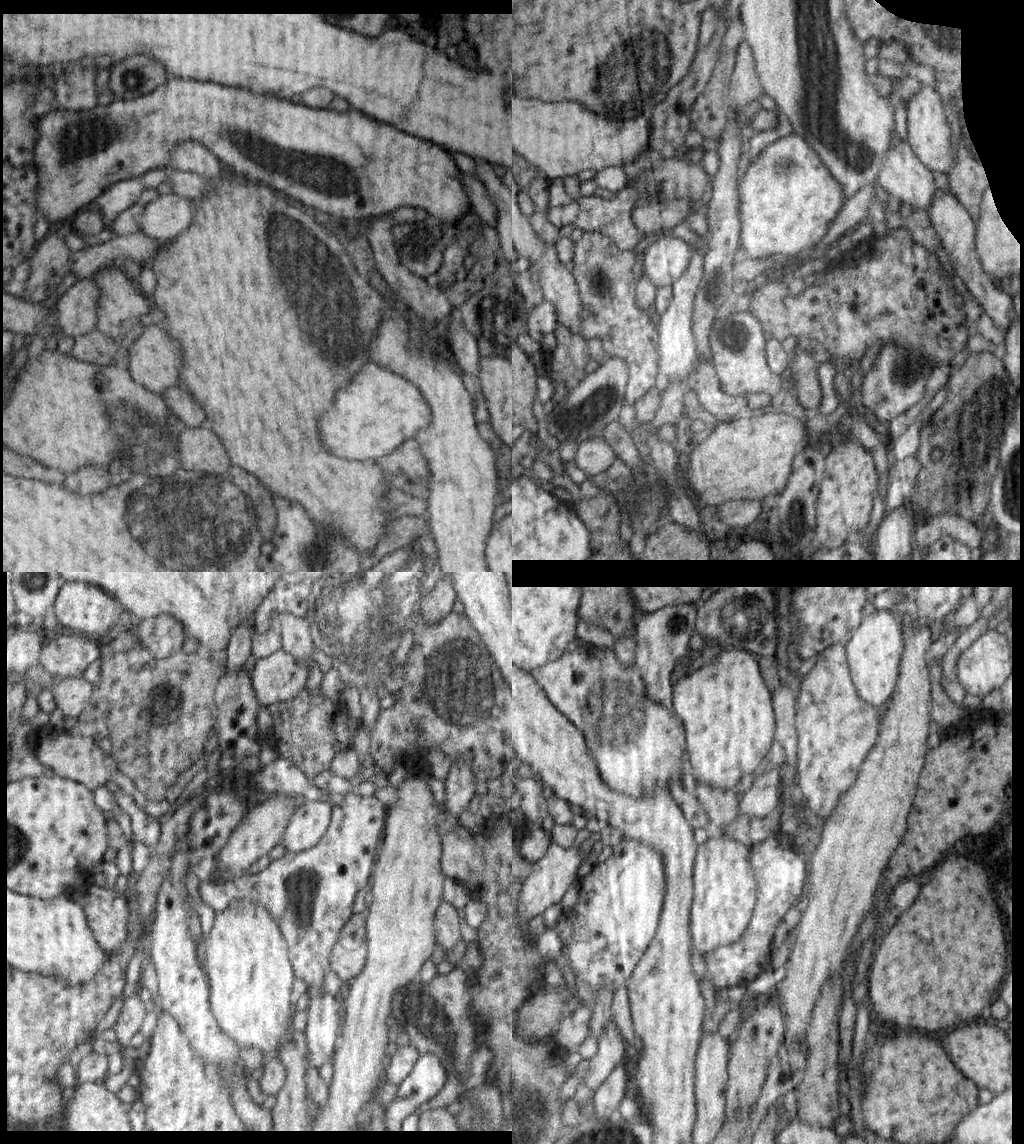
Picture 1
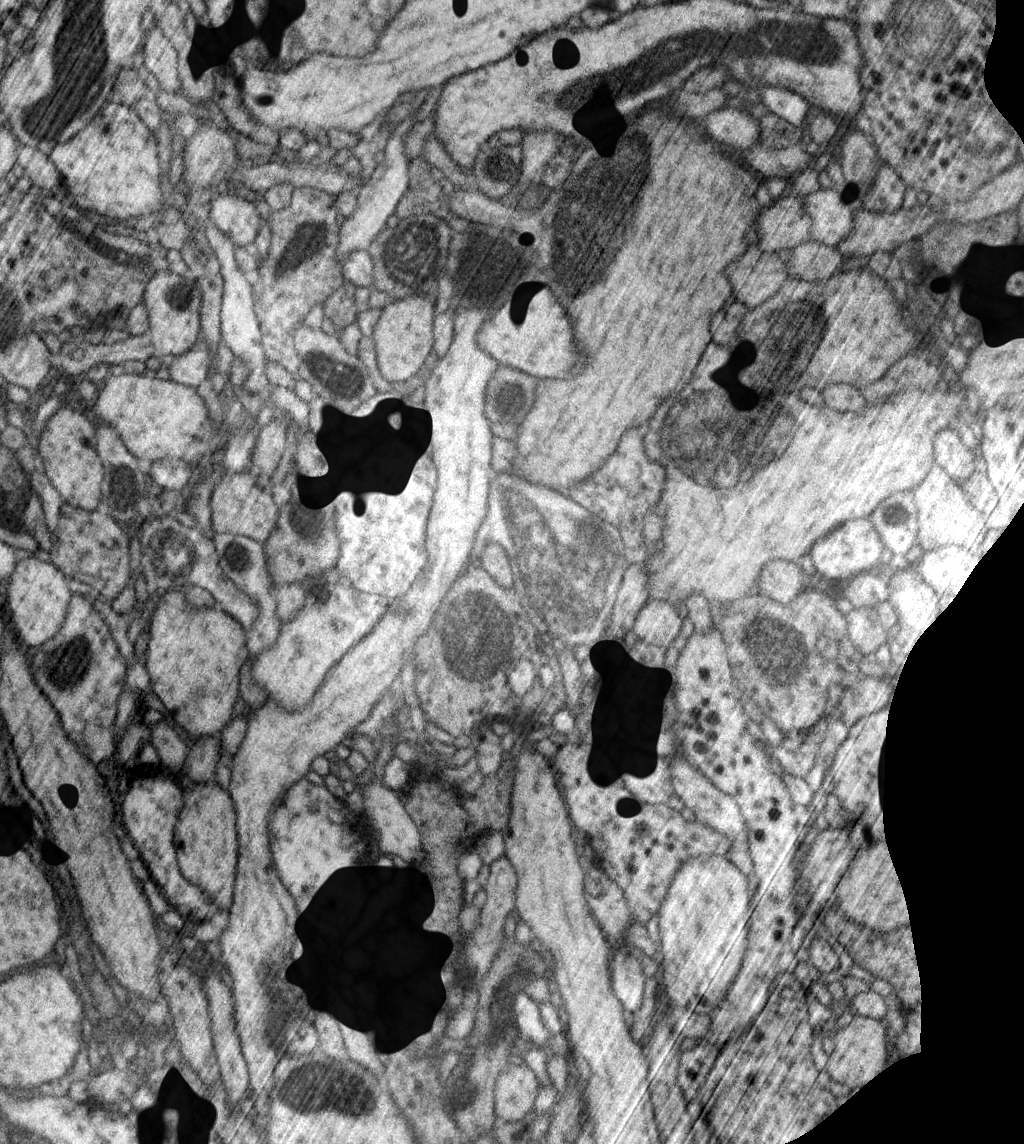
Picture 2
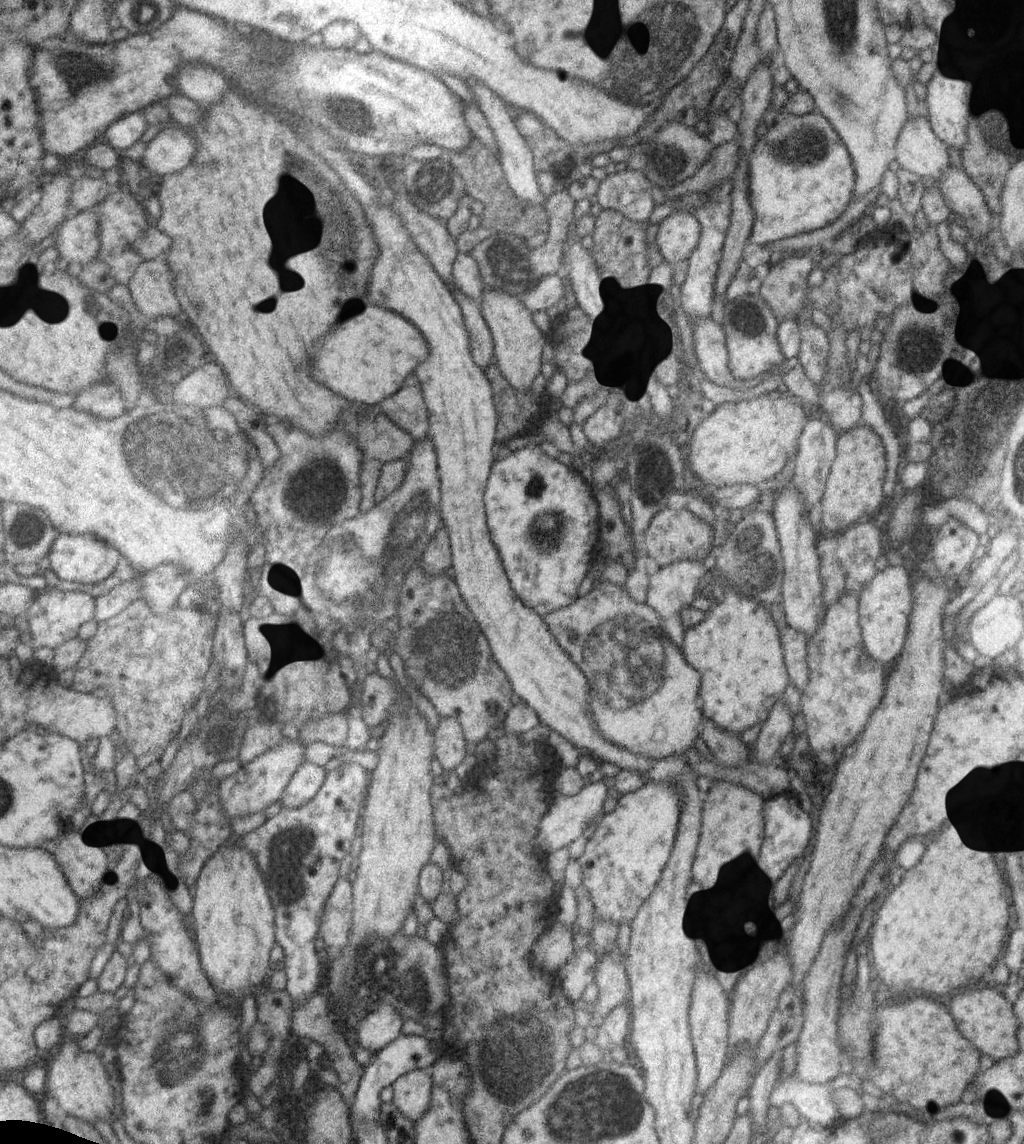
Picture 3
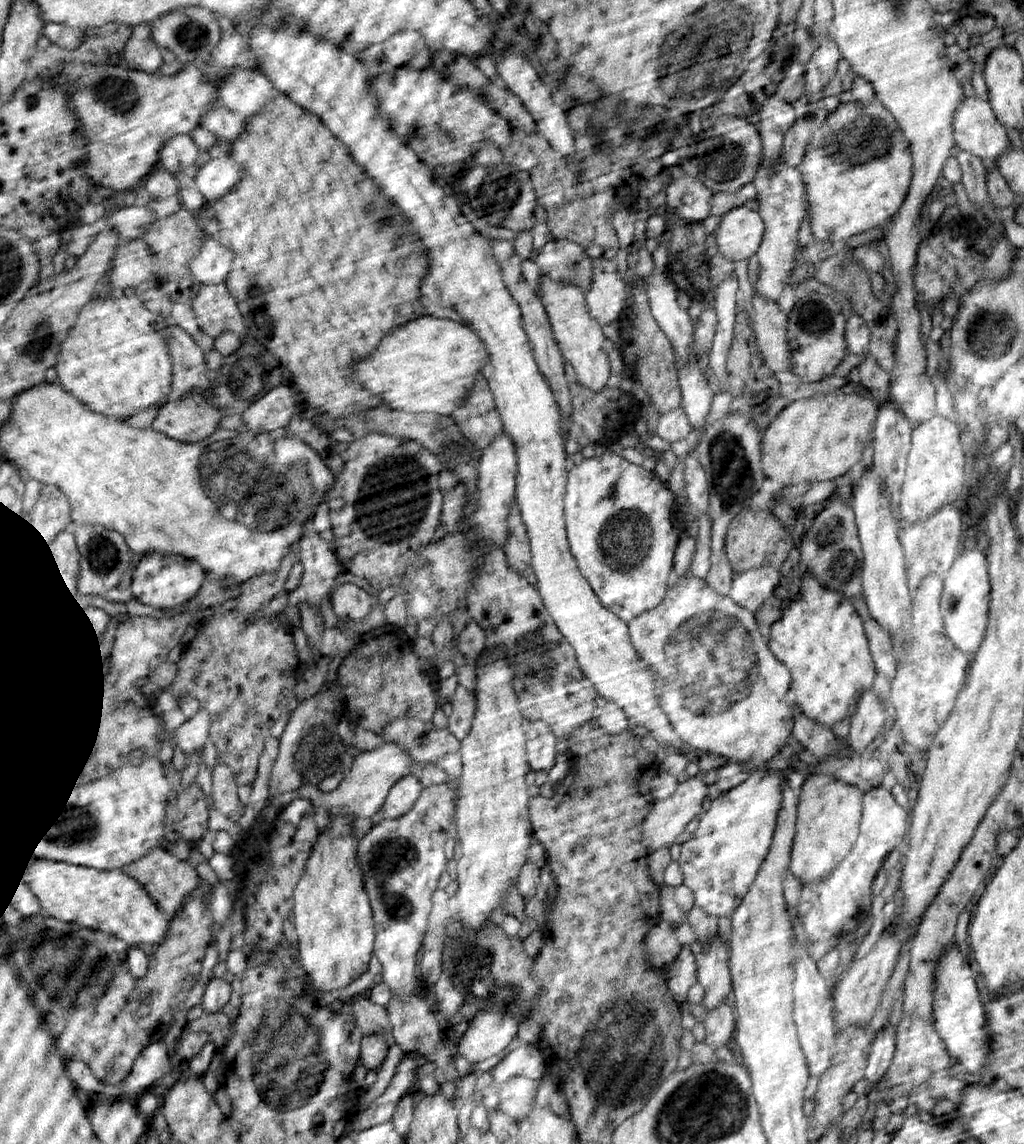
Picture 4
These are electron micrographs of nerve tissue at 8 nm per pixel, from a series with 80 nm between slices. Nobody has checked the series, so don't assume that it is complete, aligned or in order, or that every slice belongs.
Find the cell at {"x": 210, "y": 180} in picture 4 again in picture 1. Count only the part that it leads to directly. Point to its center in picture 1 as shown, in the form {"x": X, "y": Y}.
{"x": 164, "y": 218}

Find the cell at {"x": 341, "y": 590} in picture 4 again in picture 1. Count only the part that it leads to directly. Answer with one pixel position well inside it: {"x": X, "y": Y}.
{"x": 295, "y": 633}

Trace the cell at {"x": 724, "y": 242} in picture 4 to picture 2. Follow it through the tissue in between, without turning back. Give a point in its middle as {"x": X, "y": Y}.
{"x": 236, "y": 219}

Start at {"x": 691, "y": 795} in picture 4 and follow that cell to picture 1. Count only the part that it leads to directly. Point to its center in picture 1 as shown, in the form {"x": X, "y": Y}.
{"x": 550, "y": 879}

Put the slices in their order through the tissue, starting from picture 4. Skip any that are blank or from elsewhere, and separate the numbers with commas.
4, 3, 1, 2

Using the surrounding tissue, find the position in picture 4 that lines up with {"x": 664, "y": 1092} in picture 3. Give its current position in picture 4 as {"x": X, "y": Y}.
{"x": 773, "y": 1090}

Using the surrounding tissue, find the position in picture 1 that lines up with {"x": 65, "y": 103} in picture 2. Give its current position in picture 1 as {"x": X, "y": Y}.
{"x": 840, "y": 136}

